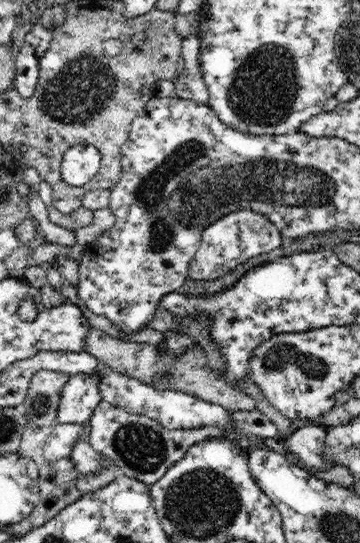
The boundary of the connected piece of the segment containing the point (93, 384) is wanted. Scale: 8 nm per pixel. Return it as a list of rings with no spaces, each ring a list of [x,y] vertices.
[[[97,372],[75,373],[62,389],[58,405],[58,424],[83,425],[90,420],[103,397]]]

